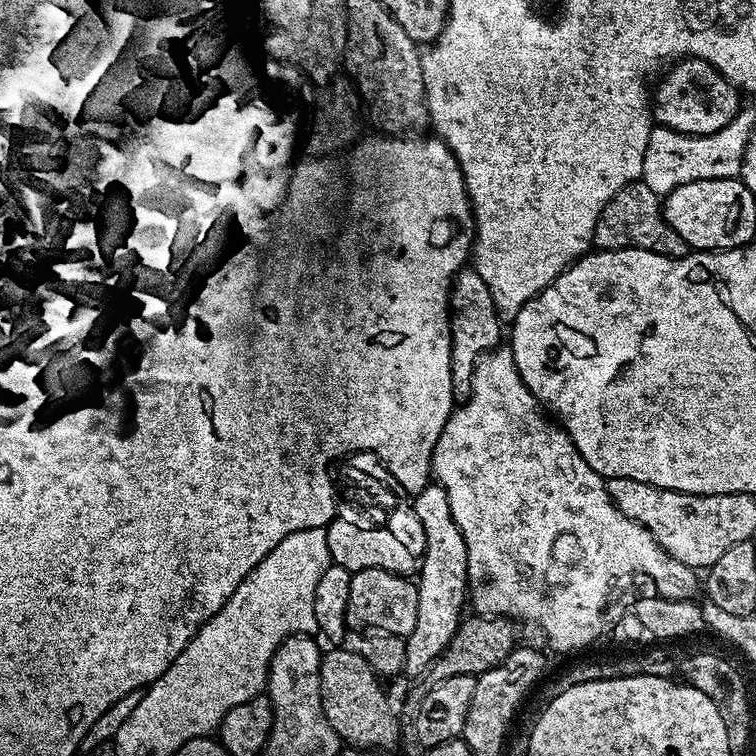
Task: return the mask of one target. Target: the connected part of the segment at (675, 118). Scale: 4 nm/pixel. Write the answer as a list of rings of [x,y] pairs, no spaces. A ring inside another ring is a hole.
[[[681,58],[671,65],[664,81],[654,88],[655,123],[687,136],[705,136],[722,130],[742,107],[741,93],[718,69],[705,60]]]

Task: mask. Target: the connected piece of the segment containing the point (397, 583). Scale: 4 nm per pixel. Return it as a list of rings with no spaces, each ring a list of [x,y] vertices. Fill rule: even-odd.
[[[377,568],[352,573],[350,598],[346,602],[347,627],[408,637],[414,630],[414,622],[418,622],[418,587],[410,581],[408,576]]]

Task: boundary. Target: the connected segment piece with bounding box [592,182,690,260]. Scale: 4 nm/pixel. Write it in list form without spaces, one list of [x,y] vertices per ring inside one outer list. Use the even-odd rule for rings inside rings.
[[[643,182],[628,184],[606,206],[606,210],[600,212],[598,226],[592,235],[592,244],[602,252],[617,252],[627,248],[638,250],[650,250],[654,254],[669,256],[675,260],[681,260],[689,255],[690,249],[686,238],[670,226],[664,217],[664,205],[661,197],[650,190]]]

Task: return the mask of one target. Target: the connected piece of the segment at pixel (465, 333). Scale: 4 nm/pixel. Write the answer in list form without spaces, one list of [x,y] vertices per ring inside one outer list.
[[[474,270],[461,271],[456,277],[452,297],[452,383],[468,386],[471,385],[474,365],[478,360],[476,352],[491,353],[501,343],[502,317],[496,309],[496,299],[492,297],[490,286]]]

